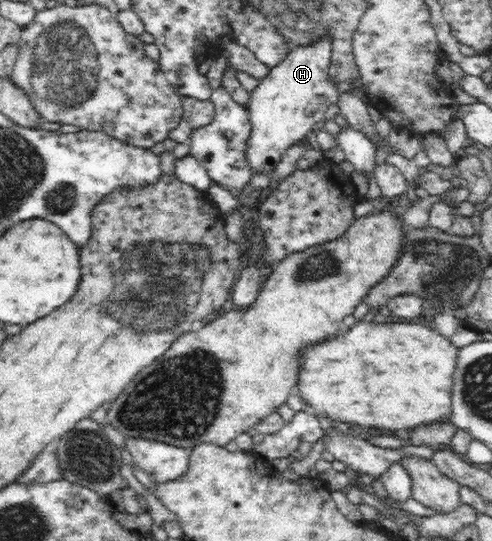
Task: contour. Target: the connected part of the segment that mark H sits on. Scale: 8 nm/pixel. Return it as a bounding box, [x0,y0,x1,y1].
[245,36,341,177]

